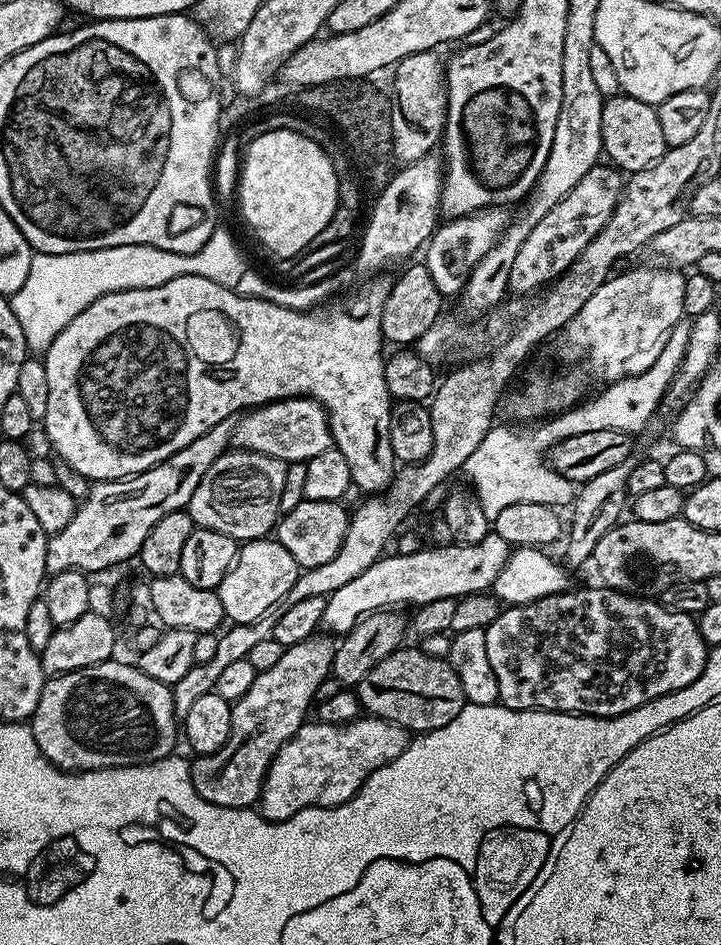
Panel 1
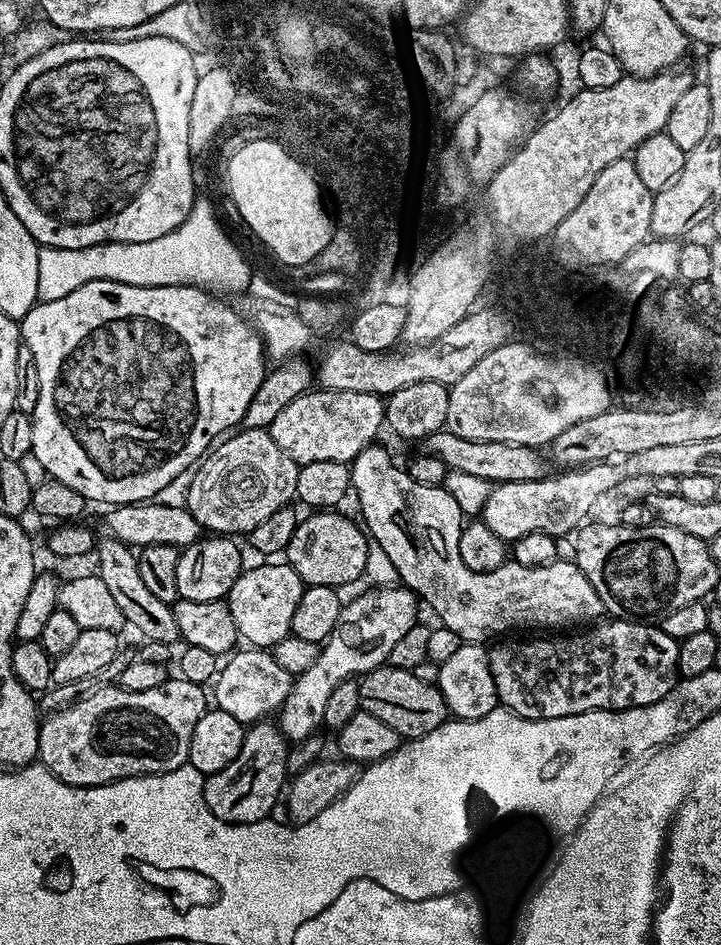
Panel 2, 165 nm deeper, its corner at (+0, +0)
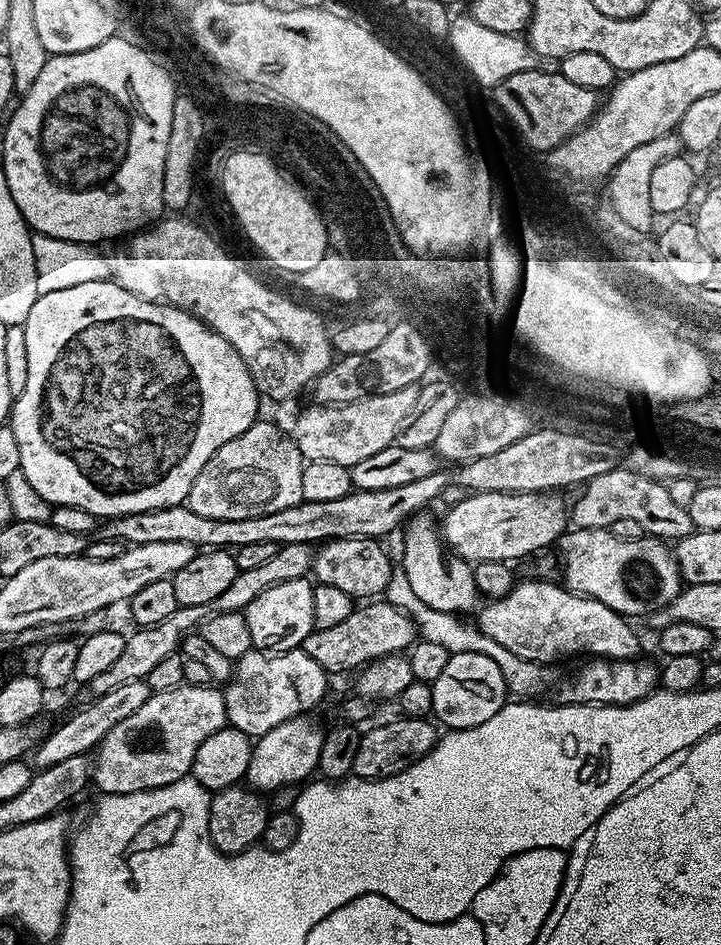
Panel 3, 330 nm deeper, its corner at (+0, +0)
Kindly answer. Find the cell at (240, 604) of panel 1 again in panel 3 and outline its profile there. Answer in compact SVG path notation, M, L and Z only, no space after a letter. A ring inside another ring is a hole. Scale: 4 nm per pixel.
M311 579L278 582L270 590L262 590L254 602L244 609L243 614L250 626L253 649L275 654L288 652L303 645L304 640L314 630L314 587Z

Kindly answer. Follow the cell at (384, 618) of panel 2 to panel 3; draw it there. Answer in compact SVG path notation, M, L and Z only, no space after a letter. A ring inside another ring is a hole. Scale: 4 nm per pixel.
M308 714L295 716L282 722L282 726L274 726L274 730L255 737L246 777L247 787L269 794L282 786L303 785L309 779L307 776L319 769L325 729L319 728L312 718Z

